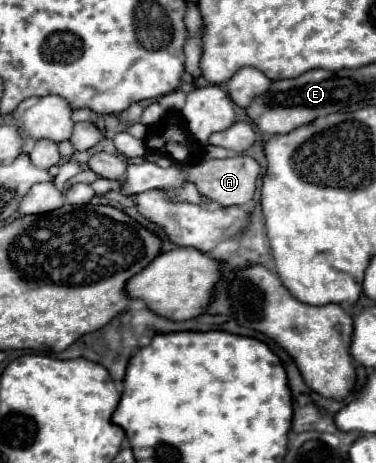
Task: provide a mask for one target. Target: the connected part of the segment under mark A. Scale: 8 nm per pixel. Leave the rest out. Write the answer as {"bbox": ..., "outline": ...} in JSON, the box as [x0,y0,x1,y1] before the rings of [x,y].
{"bbox":[187,155,259,207],"outline":[[[235,155],[229,159],[211,159],[211,161],[203,161],[189,167],[187,179],[197,185],[201,195],[209,197],[211,201],[217,201],[223,207],[245,205],[255,195],[257,179],[259,179],[259,163],[247,155]]]}

